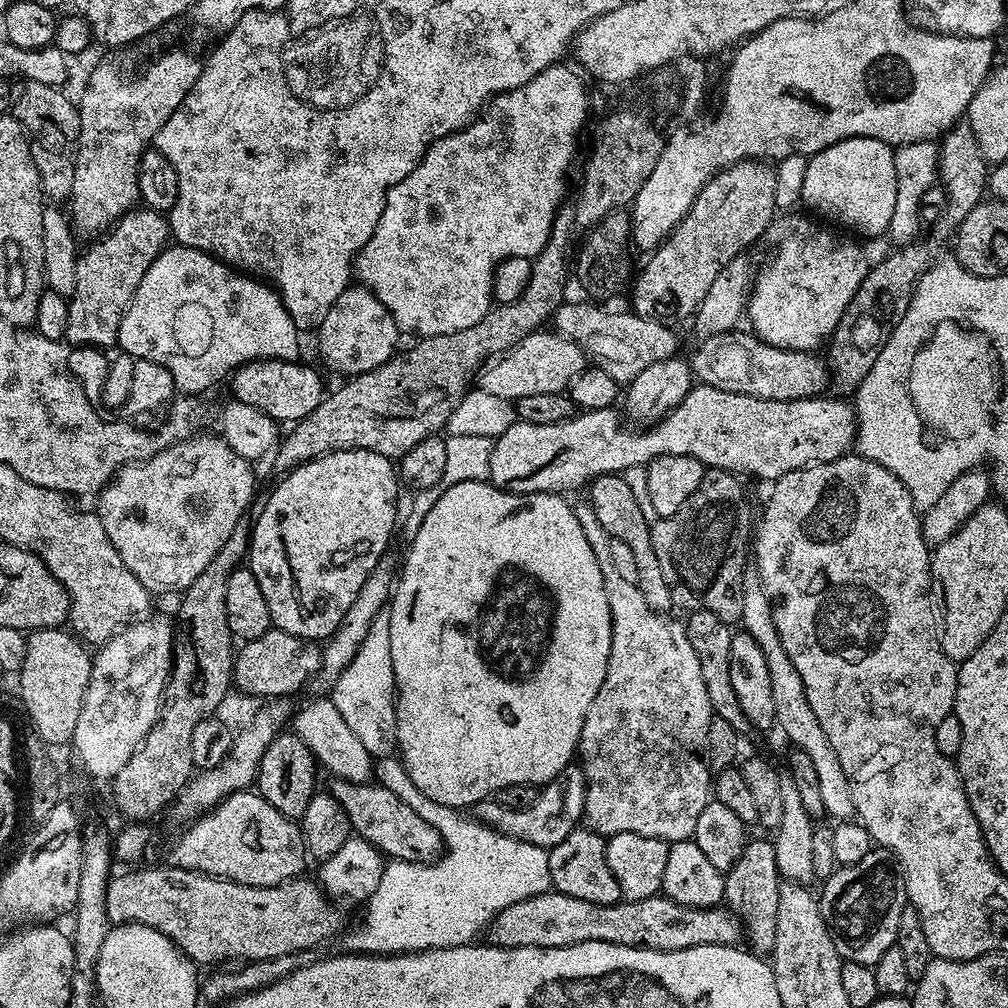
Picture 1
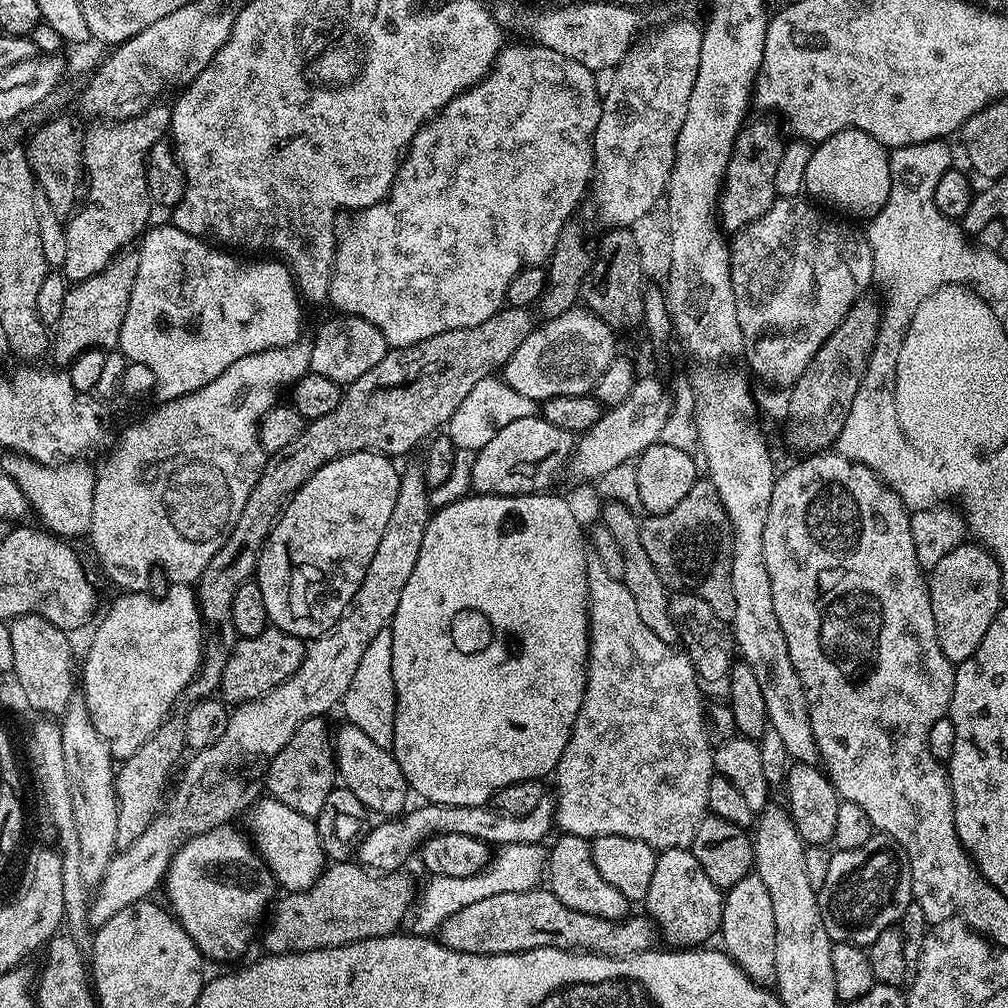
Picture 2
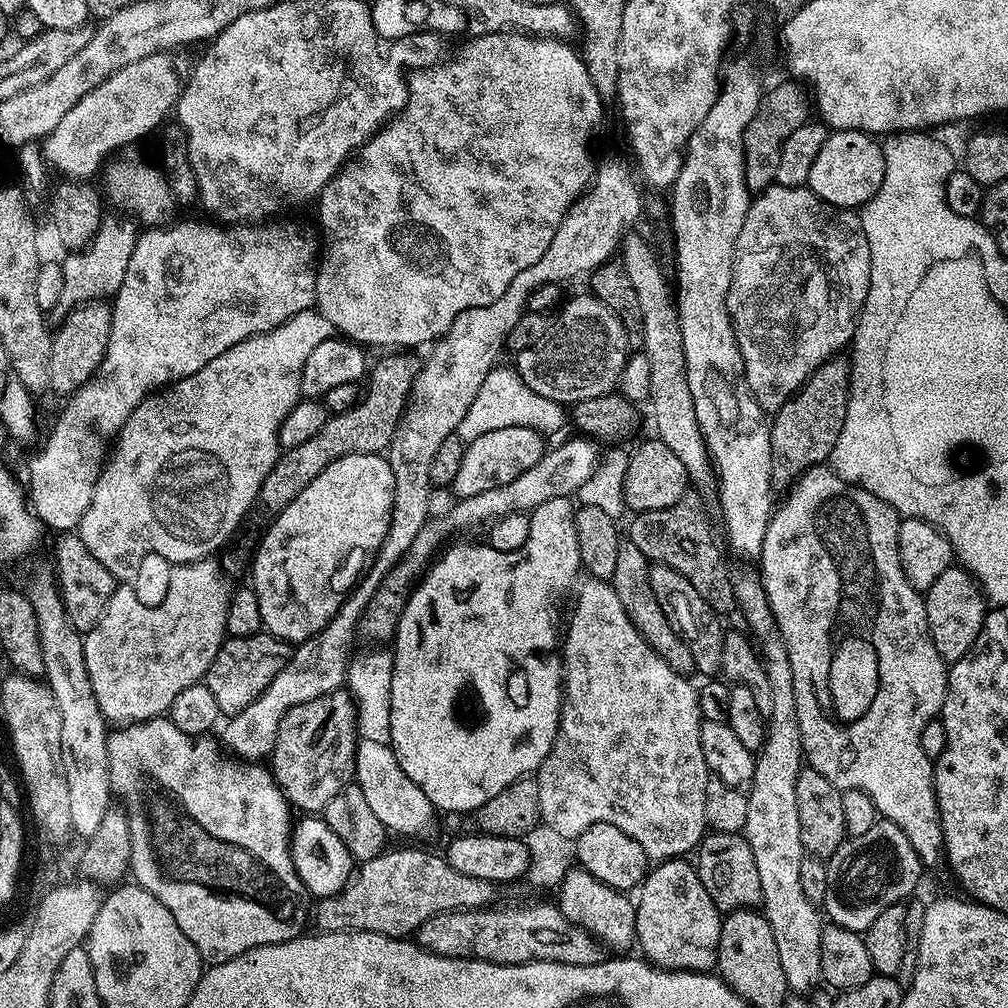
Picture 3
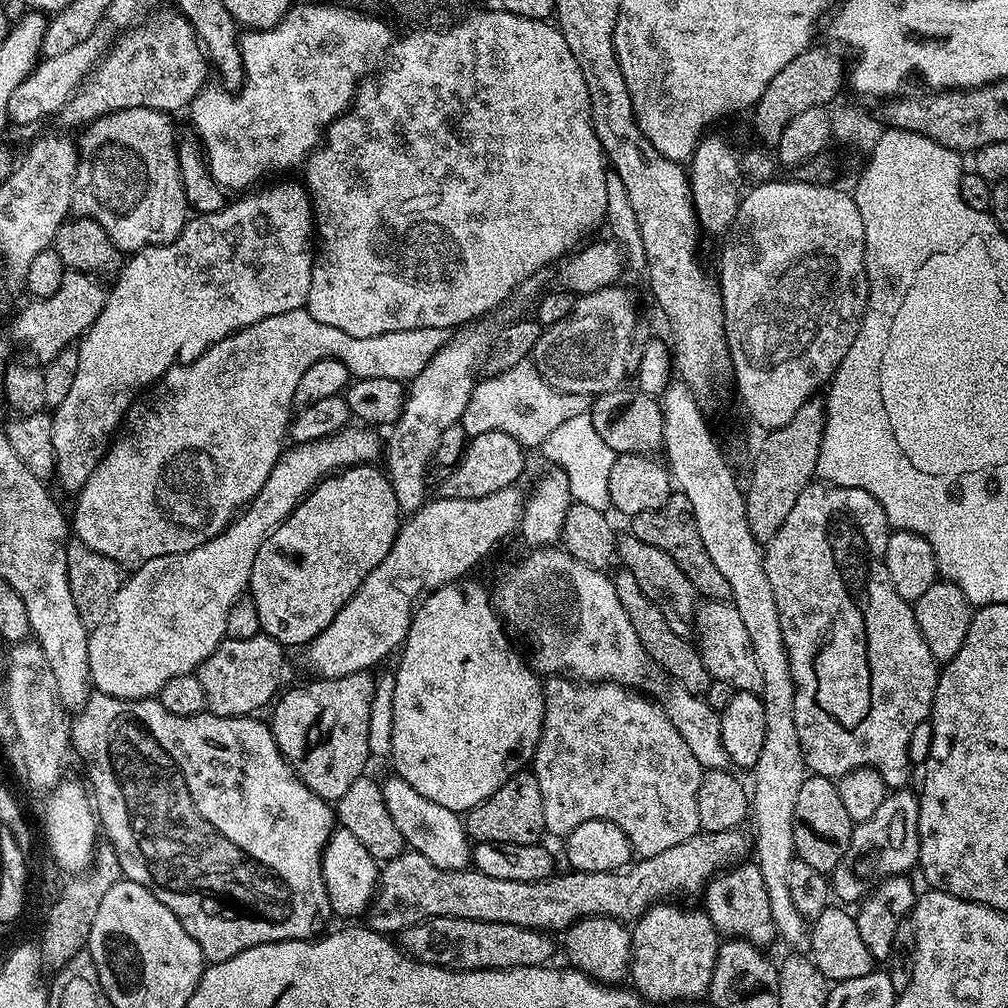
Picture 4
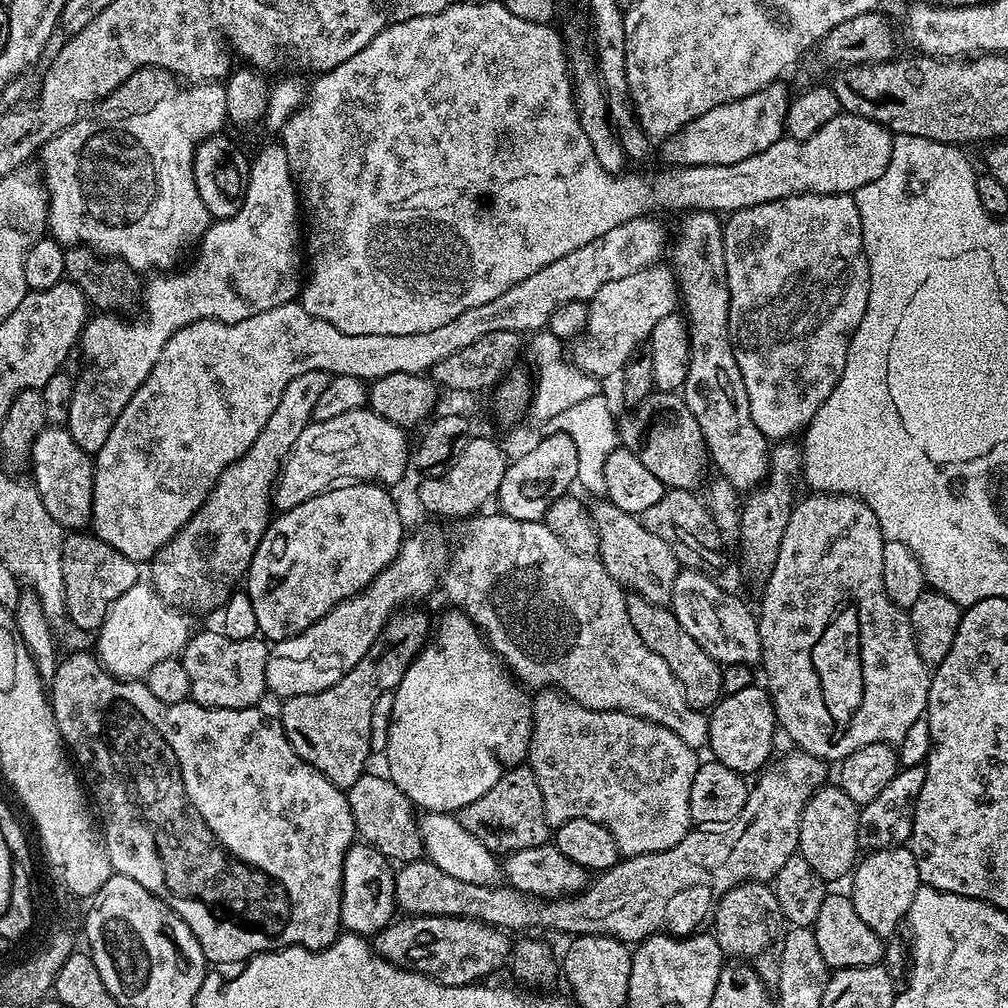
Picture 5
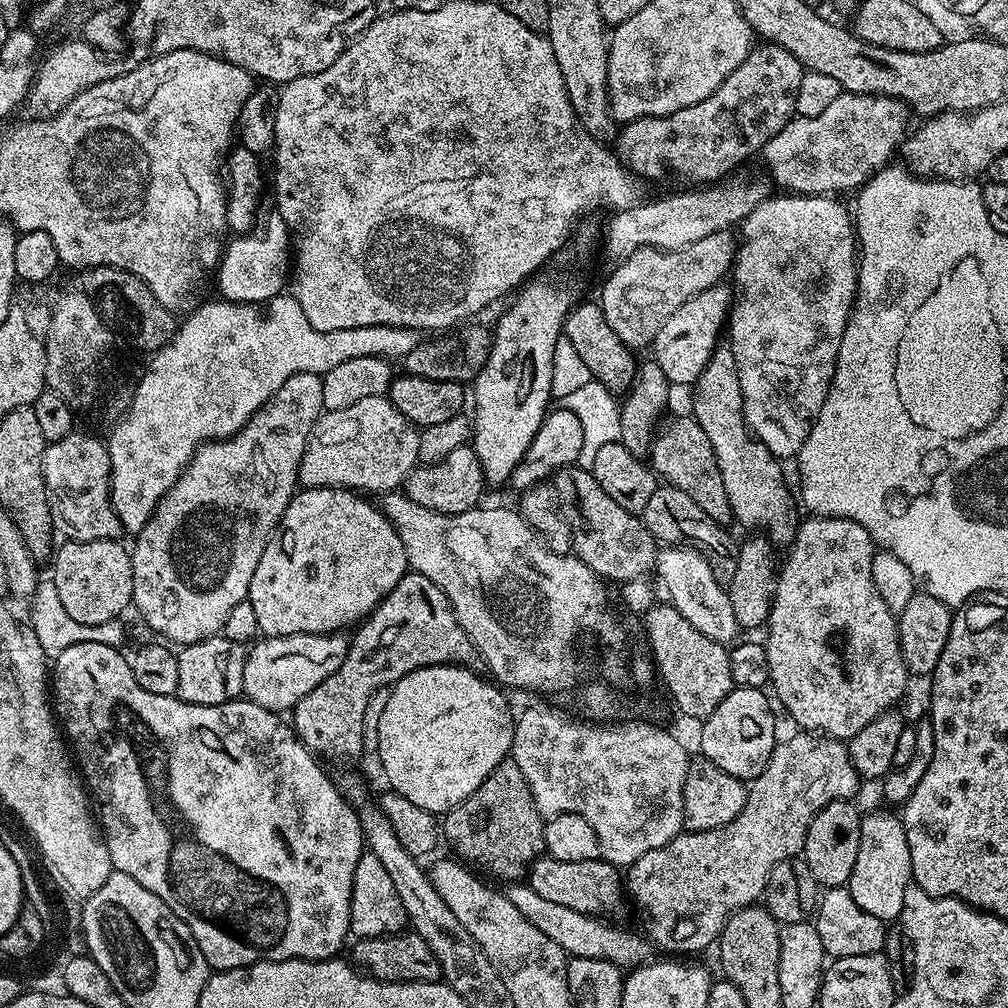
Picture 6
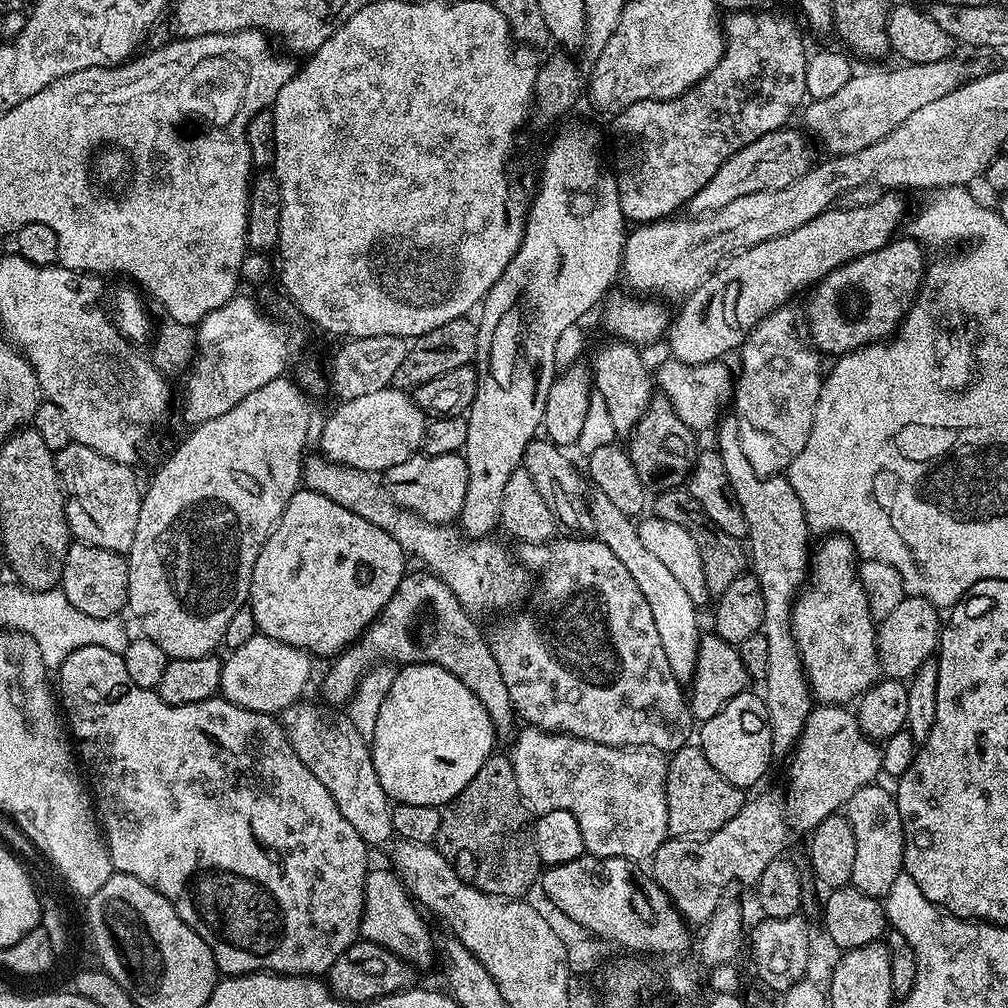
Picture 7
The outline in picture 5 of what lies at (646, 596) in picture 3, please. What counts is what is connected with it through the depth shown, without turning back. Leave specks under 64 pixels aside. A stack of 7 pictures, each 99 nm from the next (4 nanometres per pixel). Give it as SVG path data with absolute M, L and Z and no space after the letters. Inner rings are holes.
M635 594L626 595L626 606L630 614L630 626L638 630L638 638L670 666L674 678L682 686L686 694L686 702L690 702L692 708L708 710L715 705L716 701L721 699L722 678L720 677L721 665L713 661L692 638L679 625L678 618L675 617L671 607L651 604L646 602L646 598Z

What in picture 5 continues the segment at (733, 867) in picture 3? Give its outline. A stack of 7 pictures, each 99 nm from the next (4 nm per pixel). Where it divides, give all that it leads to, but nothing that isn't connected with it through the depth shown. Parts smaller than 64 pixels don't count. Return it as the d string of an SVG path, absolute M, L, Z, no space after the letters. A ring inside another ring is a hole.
M747 880L745 884L734 886L716 903L714 935L725 957L735 958L748 964L754 974L769 986L778 982L778 970L782 970L782 946L786 921L780 912L778 898L767 883Z

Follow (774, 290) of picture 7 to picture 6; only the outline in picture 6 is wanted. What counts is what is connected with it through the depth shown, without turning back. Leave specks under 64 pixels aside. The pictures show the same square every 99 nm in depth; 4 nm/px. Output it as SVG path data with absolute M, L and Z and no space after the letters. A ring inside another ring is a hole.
M721 282L691 296L685 304L678 306L678 310L674 310L674 314L670 314L670 318L666 318L666 322L662 322L662 330L658 330L650 345L650 352L658 366L662 366L662 374L666 374L669 384L695 385L702 370L706 370L714 350L718 347L719 340L716 339L725 331L730 320L730 309L734 304L733 289L728 289L726 285L727 283Z

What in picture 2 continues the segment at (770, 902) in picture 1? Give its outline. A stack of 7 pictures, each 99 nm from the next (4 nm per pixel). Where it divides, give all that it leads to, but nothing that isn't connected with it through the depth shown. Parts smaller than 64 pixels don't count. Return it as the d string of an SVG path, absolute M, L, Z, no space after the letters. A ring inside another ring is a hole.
M755 874L742 878L733 888L727 889L722 910L719 939L724 939L723 951L728 953L730 959L748 975L755 984L771 985L776 978L774 966L774 946L776 945L776 927L774 926L774 905L770 903L770 890L766 890L766 882Z

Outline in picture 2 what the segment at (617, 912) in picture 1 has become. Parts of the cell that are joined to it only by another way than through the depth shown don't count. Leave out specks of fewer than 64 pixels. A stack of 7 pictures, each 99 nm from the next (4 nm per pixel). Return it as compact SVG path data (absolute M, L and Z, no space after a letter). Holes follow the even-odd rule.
M537 886L525 892L507 892L494 894L491 898L480 898L471 906L464 906L458 914L452 914L442 922L438 939L450 950L462 954L482 954L483 956L497 956L498 954L514 954L515 952L529 952L535 948L557 948L567 952L595 952L597 956L613 956L626 958L634 954L653 951L657 947L658 929L647 915L635 916L629 914L622 920L607 920L598 918L594 914L582 914L582 910L570 910L570 906L562 906L551 890L544 886Z

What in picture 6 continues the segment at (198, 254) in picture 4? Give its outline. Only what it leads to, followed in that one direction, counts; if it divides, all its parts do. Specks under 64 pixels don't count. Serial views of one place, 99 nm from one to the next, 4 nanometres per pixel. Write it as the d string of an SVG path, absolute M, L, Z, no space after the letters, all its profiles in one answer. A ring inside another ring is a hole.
M278 214L265 215L262 223L250 232L229 239L220 257L219 295L234 304L264 304L285 291L294 260L294 240L286 222Z

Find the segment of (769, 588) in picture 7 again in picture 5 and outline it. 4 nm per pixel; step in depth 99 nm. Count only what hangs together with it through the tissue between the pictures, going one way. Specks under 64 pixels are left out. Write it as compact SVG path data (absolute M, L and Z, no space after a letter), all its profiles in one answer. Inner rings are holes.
M694 212L679 217L680 226L672 244L670 271L678 287L688 329L688 369L684 375L682 395L690 414L702 430L704 446L719 475L737 493L744 494L763 483L767 475L770 441L754 426L746 386L736 365L728 337L728 303L730 290L726 282L726 262L722 250L722 220L714 212Z

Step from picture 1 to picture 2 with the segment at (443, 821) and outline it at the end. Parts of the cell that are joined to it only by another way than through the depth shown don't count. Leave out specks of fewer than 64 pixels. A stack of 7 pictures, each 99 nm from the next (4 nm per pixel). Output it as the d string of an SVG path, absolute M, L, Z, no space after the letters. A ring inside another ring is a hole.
M505 844L500 852L491 857L488 867L470 878L450 878L449 876L432 876L429 884L422 888L414 904L415 931L420 934L439 933L442 922L452 914L458 914L464 906L471 906L480 898L491 898L494 894L507 892L525 892L541 883L540 875L546 872L546 848L539 844Z

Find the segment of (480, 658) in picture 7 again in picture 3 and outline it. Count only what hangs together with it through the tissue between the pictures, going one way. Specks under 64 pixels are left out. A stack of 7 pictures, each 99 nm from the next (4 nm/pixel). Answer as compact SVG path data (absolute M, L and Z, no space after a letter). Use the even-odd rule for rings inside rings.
M339 690L294 706L280 723L276 751L270 757L270 771L276 778L293 809L304 814L323 813L333 798L353 783L355 777L355 754L358 741L357 701L348 690Z

